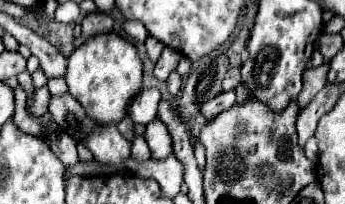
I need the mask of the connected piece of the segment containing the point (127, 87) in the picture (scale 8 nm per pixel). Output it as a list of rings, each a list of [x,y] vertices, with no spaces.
[[[115,33],[91,37],[81,47],[77,47],[69,57],[65,75],[69,93],[81,103],[85,115],[101,125],[119,123],[127,115],[129,103],[141,91],[141,77],[143,69],[137,49]]]

